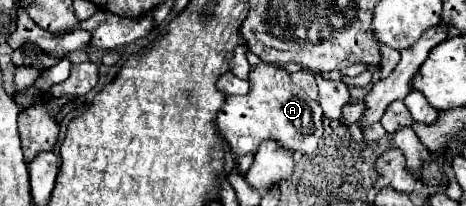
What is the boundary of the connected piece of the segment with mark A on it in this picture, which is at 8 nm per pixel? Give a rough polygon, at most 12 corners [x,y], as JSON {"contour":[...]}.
{"contour":[[274,64],[250,68],[218,130],[240,158],[274,140],[312,154],[320,104]]}

